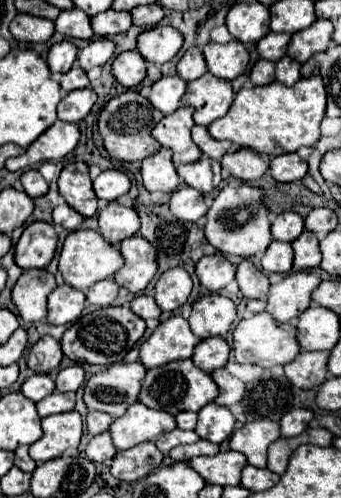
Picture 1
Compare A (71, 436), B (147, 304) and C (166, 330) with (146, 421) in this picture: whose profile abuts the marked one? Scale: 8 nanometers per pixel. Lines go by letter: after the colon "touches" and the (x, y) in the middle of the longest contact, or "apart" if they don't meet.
A: apart
B: apart
C: apart

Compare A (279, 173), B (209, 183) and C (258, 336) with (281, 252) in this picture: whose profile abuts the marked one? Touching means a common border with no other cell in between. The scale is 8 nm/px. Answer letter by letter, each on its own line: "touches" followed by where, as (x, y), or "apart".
A: apart
B: apart
C: apart

